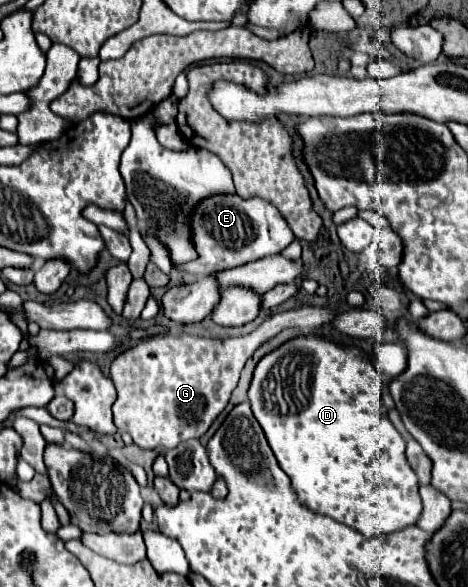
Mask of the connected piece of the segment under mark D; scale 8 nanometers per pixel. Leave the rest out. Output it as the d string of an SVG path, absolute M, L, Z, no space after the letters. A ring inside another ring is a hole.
M302 336L262 358L248 390L252 412L262 426L280 468L288 474L298 500L312 512L330 516L366 536L402 530L416 524L418 514L422 512L418 478L406 462L404 440L388 420L388 408L380 402L382 386L380 370L362 350L340 346L328 338Z

